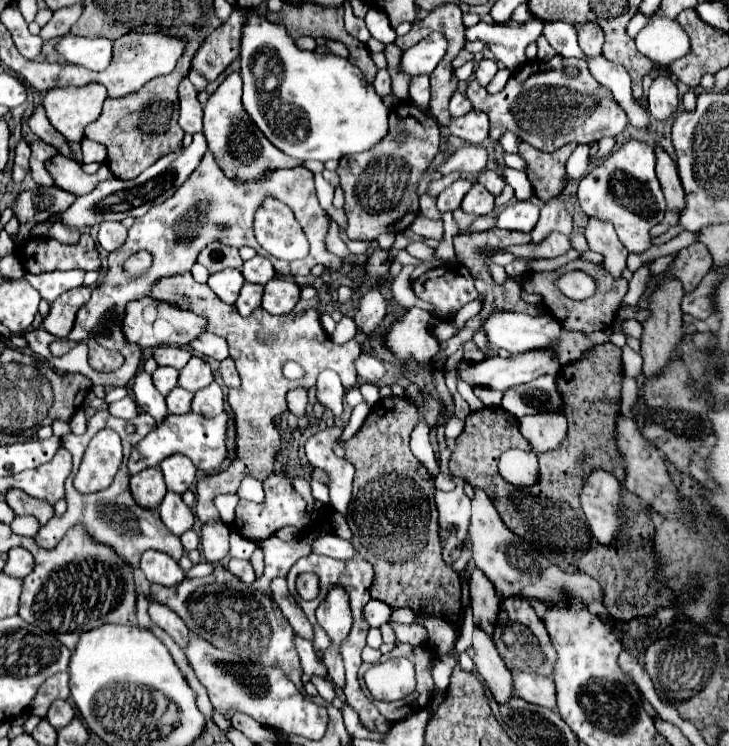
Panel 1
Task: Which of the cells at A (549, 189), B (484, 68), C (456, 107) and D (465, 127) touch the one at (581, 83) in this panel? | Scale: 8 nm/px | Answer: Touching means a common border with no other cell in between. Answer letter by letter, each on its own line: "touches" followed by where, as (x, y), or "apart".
A: touches (546, 151)
B: touches (479, 83)
C: touches (471, 102)
D: touches (488, 120)

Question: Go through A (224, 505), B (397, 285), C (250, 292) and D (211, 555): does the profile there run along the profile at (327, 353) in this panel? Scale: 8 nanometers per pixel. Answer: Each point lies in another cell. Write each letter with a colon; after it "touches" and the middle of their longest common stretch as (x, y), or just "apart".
A: touches (218, 497)
B: apart
C: touches (241, 314)
D: touches (210, 520)

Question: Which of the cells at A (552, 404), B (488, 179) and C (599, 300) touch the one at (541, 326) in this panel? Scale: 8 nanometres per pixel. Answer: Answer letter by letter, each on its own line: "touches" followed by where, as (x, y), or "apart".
A: apart
B: apart
C: touches (555, 318)

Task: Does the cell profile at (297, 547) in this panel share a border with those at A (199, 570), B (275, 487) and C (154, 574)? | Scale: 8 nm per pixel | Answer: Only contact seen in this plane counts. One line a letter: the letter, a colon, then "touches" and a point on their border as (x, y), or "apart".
A: touches (203, 577)
B: touches (266, 537)
C: touches (168, 586)

